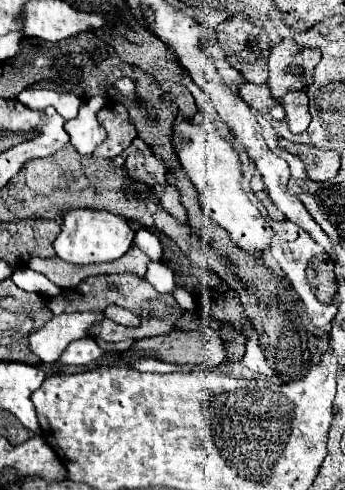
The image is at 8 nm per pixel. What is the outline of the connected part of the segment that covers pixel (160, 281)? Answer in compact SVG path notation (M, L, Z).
M151 261L149 263L149 271L147 271L147 281L159 289L161 293L171 293L173 287L175 287L175 281L173 281L173 271L165 265L165 263L159 263L159 261Z

